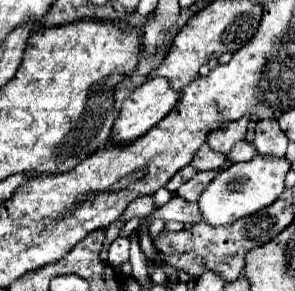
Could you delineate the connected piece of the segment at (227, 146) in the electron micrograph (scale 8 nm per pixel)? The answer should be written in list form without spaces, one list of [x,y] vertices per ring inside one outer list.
[[[239,118],[237,122],[229,122],[225,124],[221,130],[213,130],[207,138],[207,144],[221,152],[221,154],[229,154],[229,150],[233,148],[233,144],[237,140],[243,140],[245,138],[245,132],[247,132],[247,122],[249,118]]]

